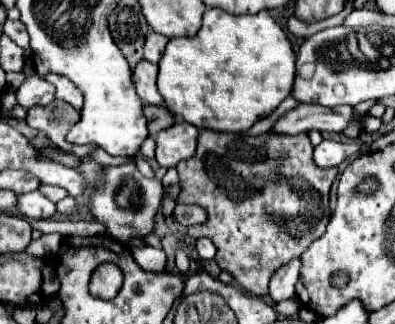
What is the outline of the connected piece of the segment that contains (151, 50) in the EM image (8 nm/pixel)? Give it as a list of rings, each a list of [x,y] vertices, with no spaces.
[[[149,32],[147,40],[145,40],[145,60],[157,64],[161,60],[161,54],[163,54],[167,42],[169,42],[167,36],[161,36],[157,32]]]

